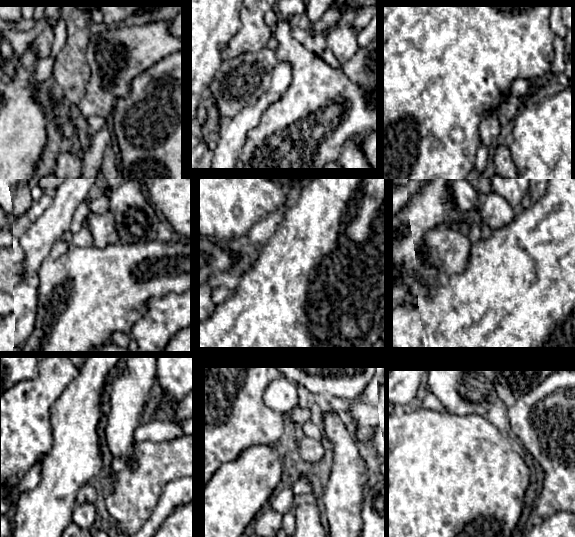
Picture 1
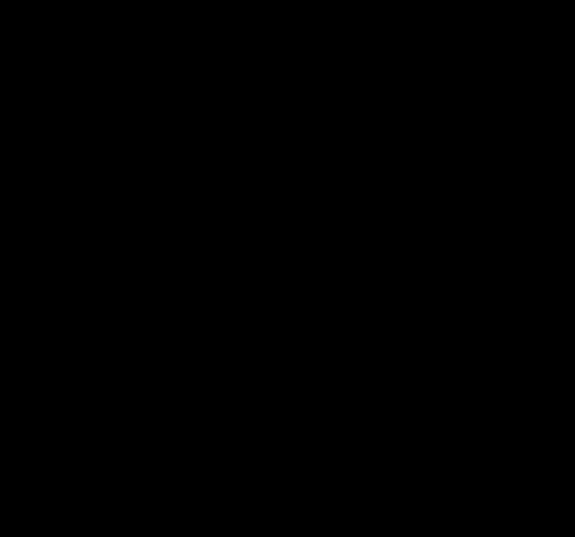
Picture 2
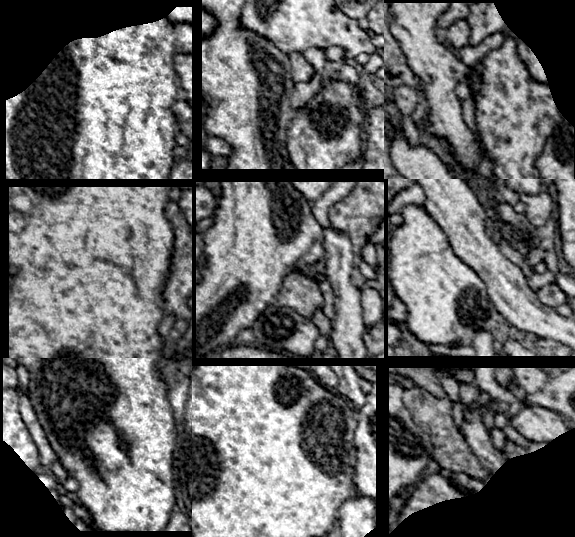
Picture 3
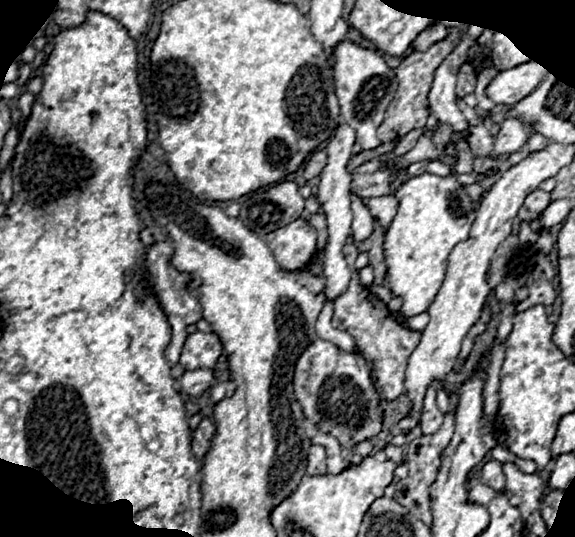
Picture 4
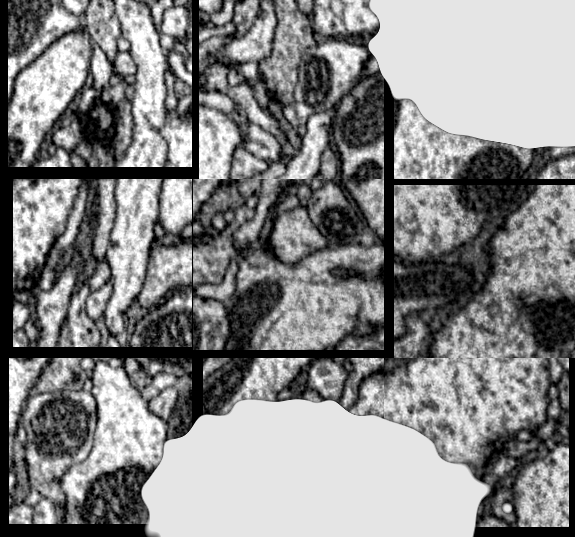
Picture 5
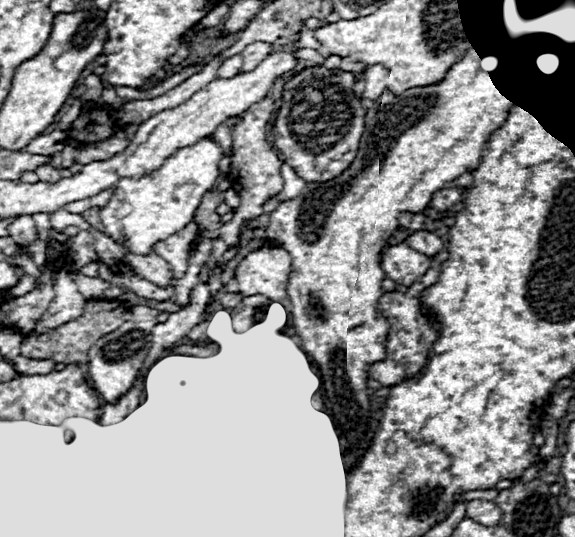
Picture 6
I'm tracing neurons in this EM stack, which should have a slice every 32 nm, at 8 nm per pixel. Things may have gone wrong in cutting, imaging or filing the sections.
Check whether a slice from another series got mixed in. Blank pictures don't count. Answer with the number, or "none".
none

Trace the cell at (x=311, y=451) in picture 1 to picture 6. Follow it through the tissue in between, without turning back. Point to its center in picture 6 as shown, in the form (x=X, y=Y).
(x=47, y=173)

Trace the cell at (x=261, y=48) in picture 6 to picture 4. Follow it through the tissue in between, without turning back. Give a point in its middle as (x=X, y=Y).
(x=431, y=419)

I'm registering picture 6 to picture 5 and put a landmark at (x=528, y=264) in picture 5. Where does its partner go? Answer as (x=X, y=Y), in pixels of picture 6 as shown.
(x=360, y=496)

